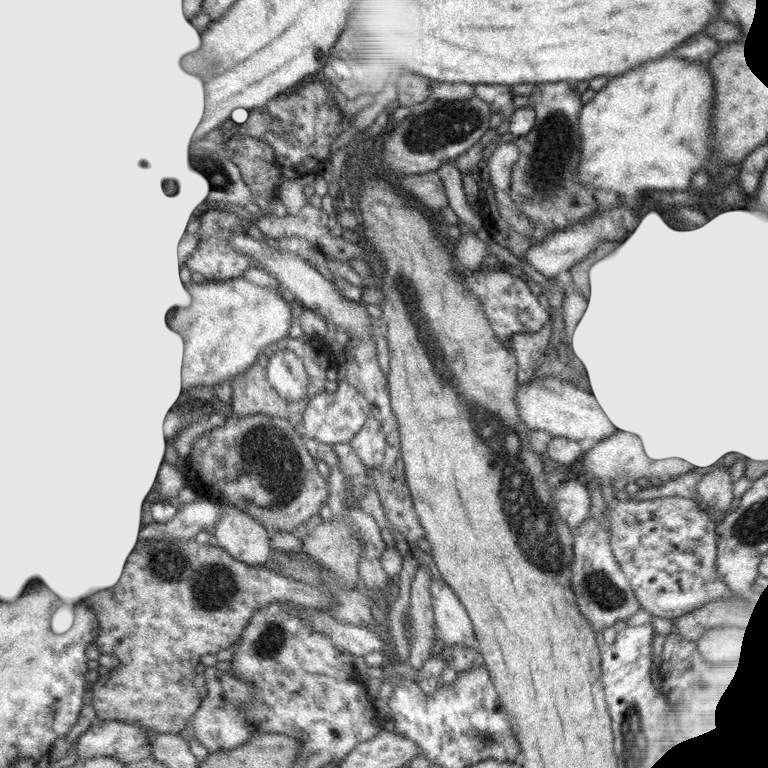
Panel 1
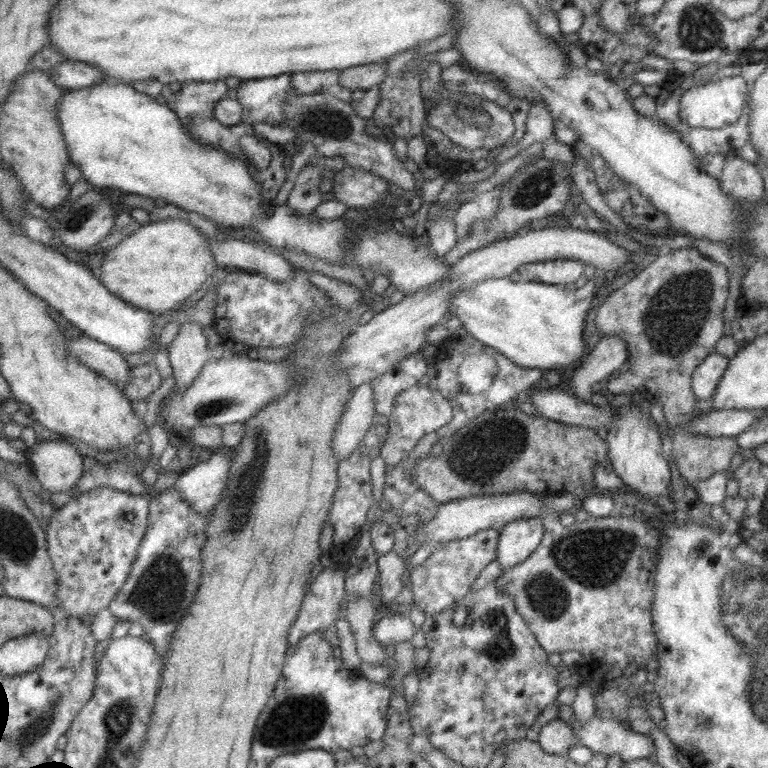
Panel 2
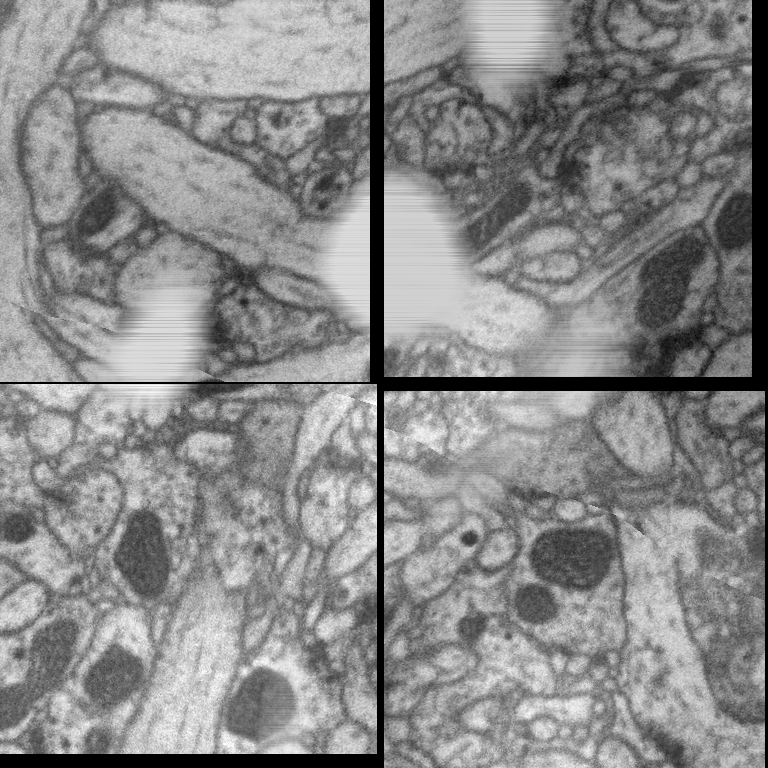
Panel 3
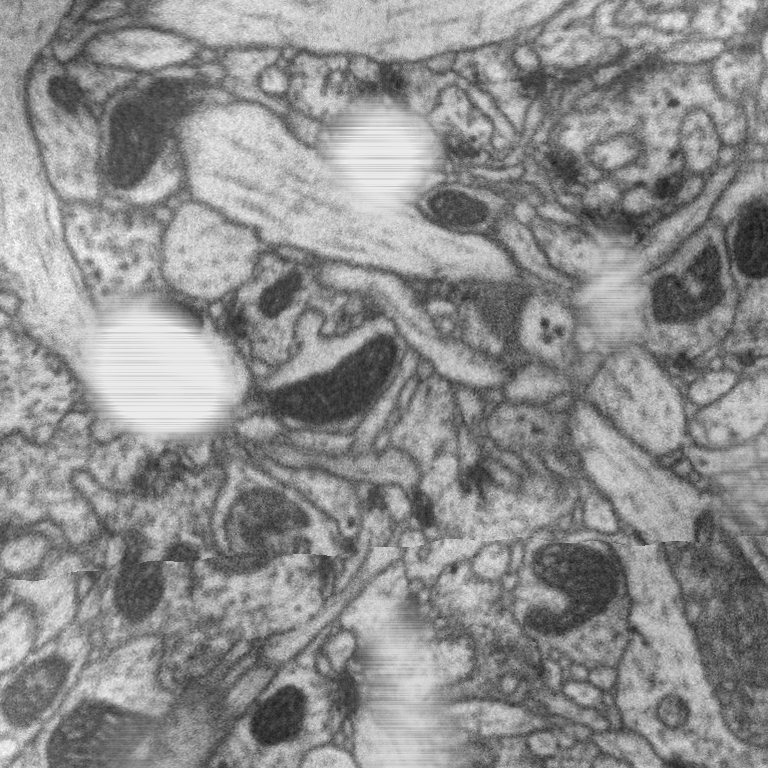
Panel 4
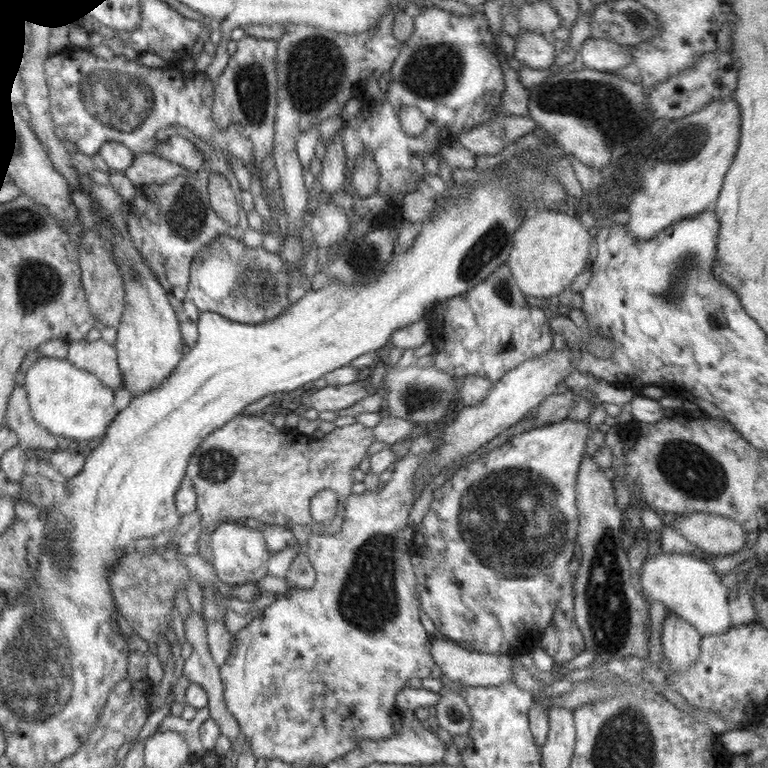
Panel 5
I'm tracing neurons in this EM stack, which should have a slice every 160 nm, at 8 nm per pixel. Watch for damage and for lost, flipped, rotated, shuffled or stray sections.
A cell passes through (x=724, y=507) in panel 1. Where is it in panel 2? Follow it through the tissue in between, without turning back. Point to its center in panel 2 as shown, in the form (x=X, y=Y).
(x=57, y=466)

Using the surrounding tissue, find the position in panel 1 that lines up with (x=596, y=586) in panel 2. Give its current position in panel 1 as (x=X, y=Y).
(x=170, y=589)

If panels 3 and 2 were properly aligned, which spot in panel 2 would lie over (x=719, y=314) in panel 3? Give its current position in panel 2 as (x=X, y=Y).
(x=728, y=329)

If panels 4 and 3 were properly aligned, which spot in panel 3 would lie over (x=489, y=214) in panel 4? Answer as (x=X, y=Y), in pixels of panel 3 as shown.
(x=479, y=244)

